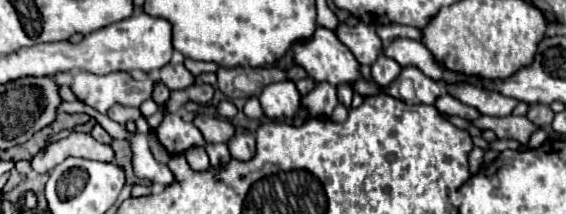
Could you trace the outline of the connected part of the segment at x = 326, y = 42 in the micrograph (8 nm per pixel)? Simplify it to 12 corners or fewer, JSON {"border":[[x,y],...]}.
{"border":[[324,26],[292,44],[294,62],[332,86],[360,78],[352,52]]}

